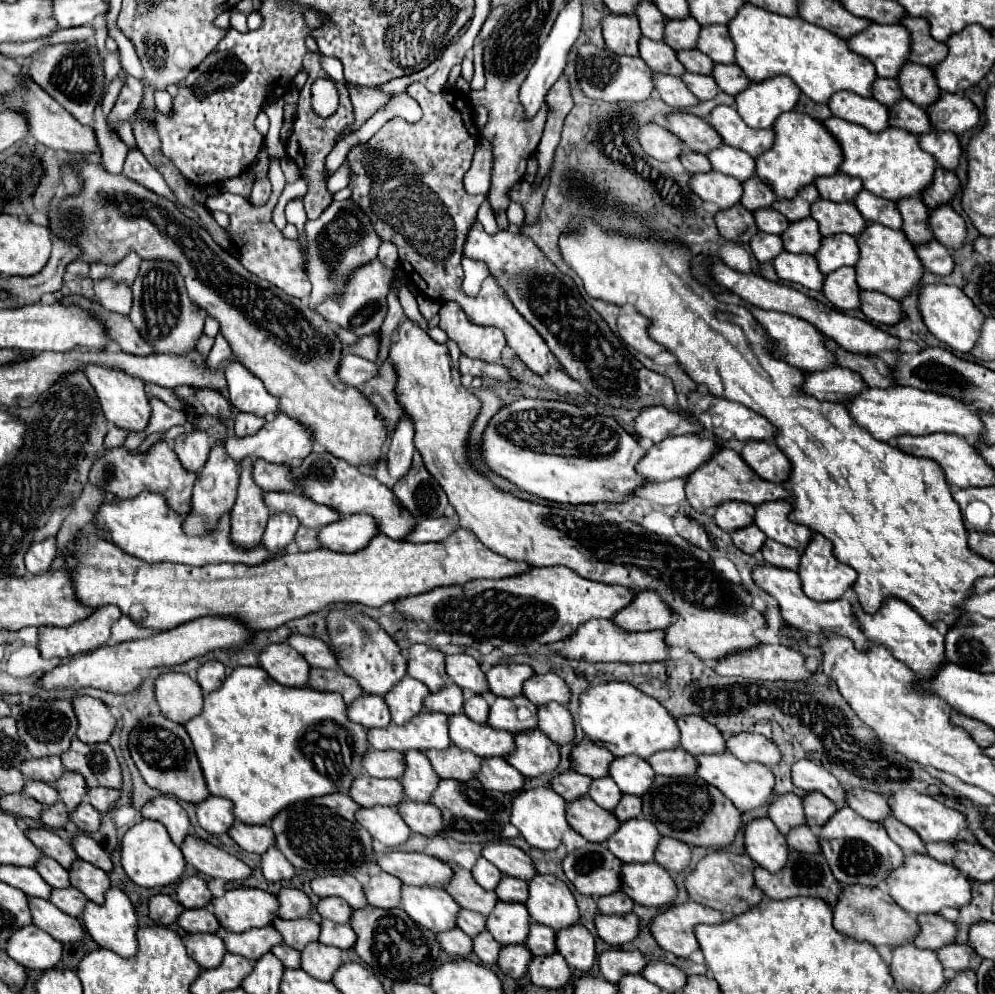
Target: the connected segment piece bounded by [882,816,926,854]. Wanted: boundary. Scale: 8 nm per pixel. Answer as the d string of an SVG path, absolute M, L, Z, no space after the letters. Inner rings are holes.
M886 816L886 820L882 820L882 826L886 828L888 836L902 848L904 854L926 854L924 842L918 838L918 834L914 834L914 830L910 830L906 824L900 824L894 816Z

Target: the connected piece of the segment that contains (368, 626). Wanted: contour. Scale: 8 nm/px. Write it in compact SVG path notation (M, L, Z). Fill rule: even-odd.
M332 608L326 614L328 646L338 656L340 670L354 678L366 694L384 696L398 680L406 676L406 658L398 644L384 632L384 628L370 616L358 612L356 608Z

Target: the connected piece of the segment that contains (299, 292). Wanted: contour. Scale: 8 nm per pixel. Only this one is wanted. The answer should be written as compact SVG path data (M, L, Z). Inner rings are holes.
M274 160L270 164L270 182L272 182L274 190L264 206L254 206L250 202L244 202L242 196L228 194L228 192L224 192L216 198L208 198L206 206L212 210L222 210L230 216L230 224L226 226L226 232L230 234L230 238L234 242L238 242L240 256L242 256L240 262L248 272L256 274L262 280L272 282L274 286L278 286L280 290L284 290L286 294L290 294L294 298L306 298L310 294L310 280L306 280L306 274L302 272L302 254L300 254L298 242L286 240L282 236L282 232L272 224L272 210L286 186L286 180L284 180L278 160Z

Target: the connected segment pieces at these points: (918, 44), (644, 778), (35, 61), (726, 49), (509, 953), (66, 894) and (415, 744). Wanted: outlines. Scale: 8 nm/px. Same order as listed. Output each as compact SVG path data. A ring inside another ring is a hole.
M904 16L900 20L900 24L910 32L910 54L908 54L910 62L934 66L934 64L940 64L944 60L944 56L948 54L946 44L936 42L930 36L930 26L924 18Z
M640 756L614 758L608 768L608 776L618 784L624 794L634 796L642 796L654 782L654 772L650 764Z
M86 40L42 46L36 54L32 54L30 78L38 82L58 104L62 104L62 108L66 108L80 124L92 126L94 108L98 106L104 92L102 56L98 54L98 48L94 44L92 44L92 52Z
M702 26L696 48L710 56L714 62L722 64L734 62L734 44L728 36L726 26Z
M504 944L498 954L498 968L512 978L520 978L528 972L528 962L532 954L522 944Z
M52 888L50 892L50 898L48 898L56 908L60 908L62 912L74 916L74 918L80 918L82 916L82 910L84 910L84 904L88 902L86 896L82 896L82 892L78 892L76 888Z
M424 710L418 716L414 716L414 720L410 720L410 724L398 726L394 722L390 722L386 728L372 728L372 730L368 730L368 744L376 750L398 750L398 752L406 752L410 748L414 748L414 750L426 750L426 748L444 750L450 746L448 716Z

